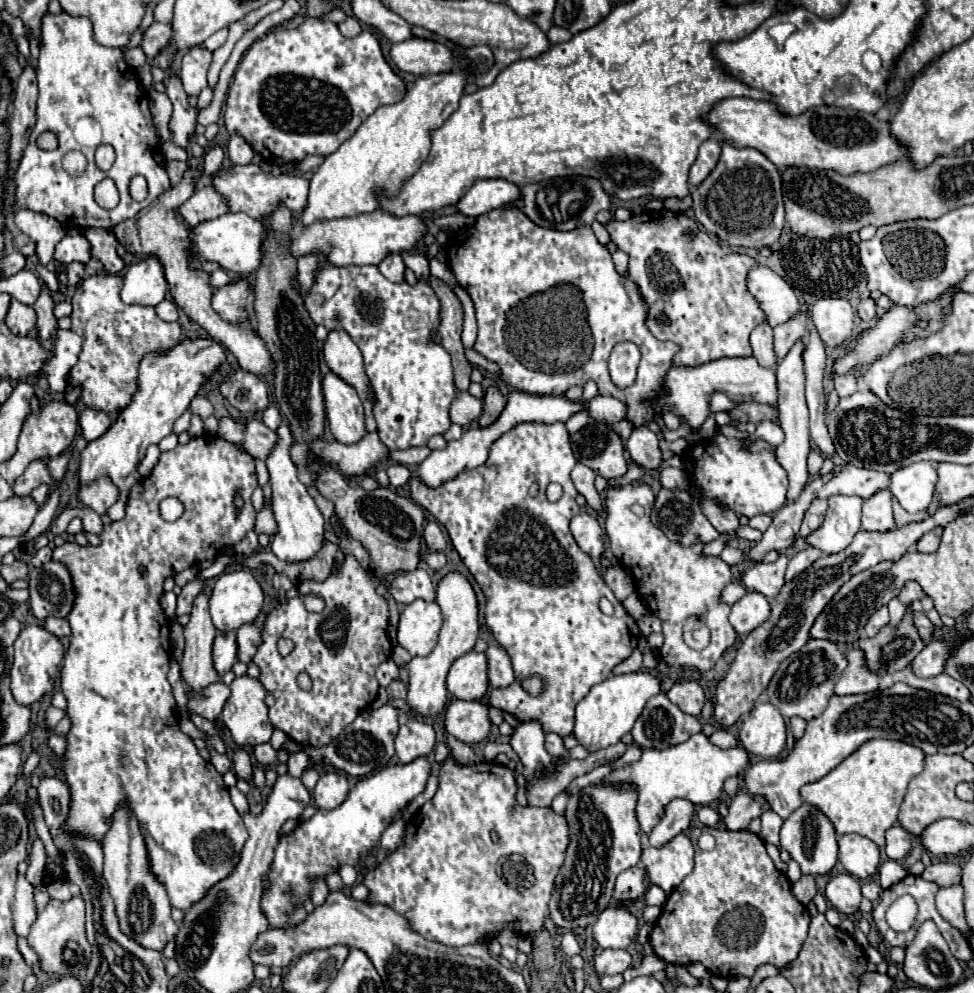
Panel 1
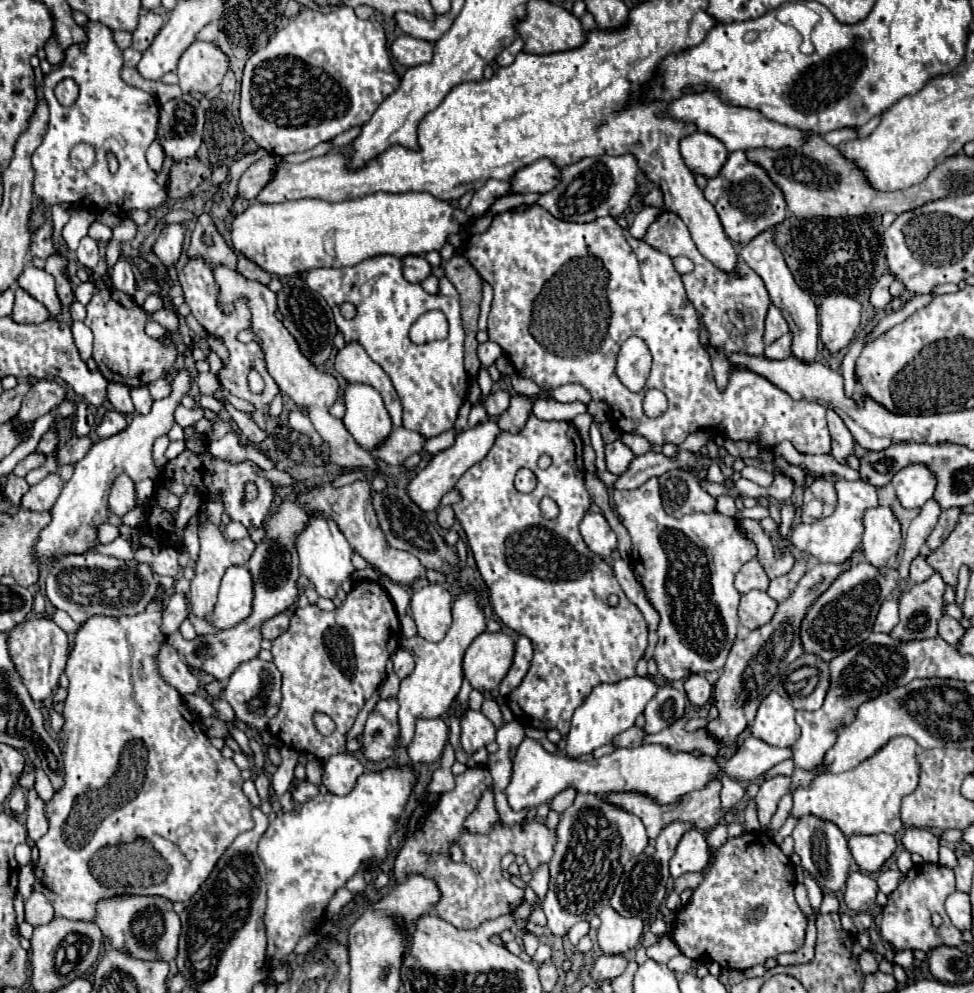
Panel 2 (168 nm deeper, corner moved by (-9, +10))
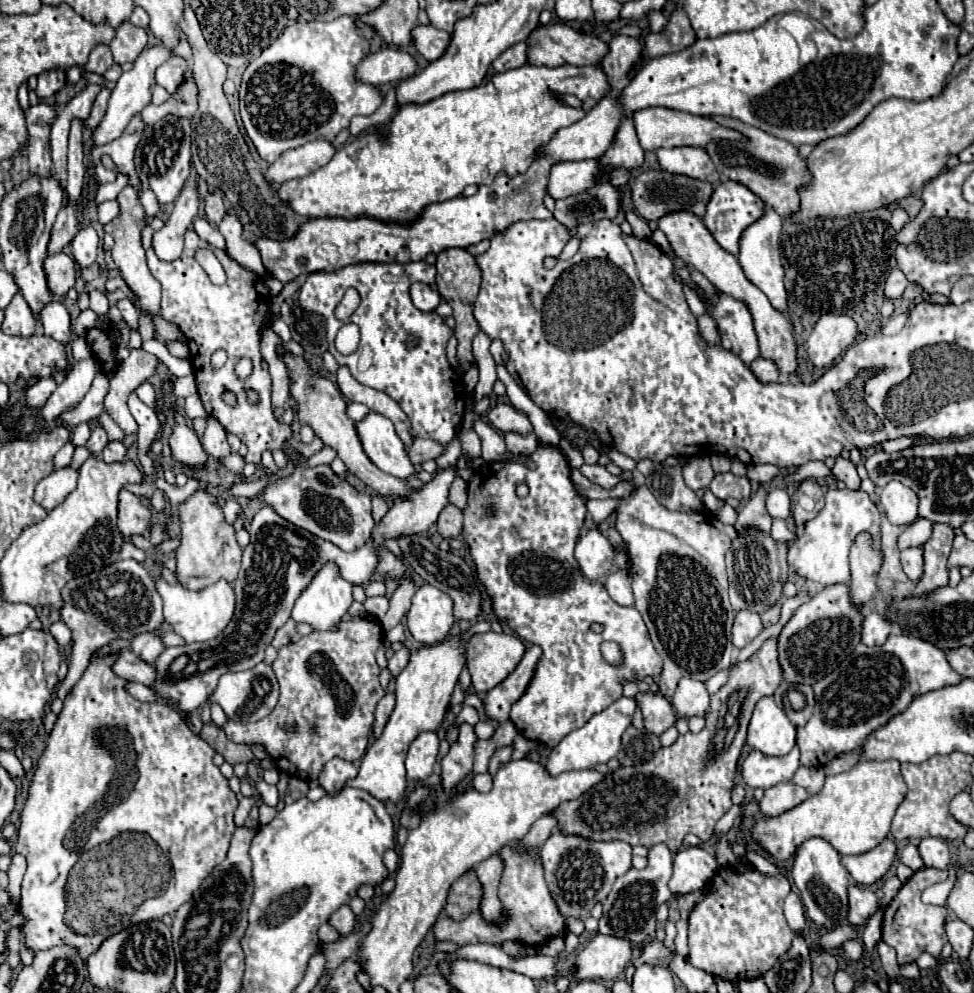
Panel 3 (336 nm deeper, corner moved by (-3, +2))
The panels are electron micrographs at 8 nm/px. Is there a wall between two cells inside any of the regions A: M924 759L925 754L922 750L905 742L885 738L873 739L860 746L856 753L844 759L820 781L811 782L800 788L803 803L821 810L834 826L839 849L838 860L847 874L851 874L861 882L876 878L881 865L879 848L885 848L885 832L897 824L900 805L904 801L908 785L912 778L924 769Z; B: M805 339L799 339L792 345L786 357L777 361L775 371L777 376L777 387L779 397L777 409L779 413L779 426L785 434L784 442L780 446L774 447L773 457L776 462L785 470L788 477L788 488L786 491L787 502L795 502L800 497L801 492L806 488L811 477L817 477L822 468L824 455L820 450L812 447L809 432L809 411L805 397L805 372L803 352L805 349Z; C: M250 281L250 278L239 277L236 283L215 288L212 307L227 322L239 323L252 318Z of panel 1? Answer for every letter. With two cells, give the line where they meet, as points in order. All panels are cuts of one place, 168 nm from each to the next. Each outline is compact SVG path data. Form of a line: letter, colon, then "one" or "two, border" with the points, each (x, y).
A: two, border (837, 835), (849, 832), (857, 833), (868, 837), (879, 847)
B: two, border (812, 447), (806, 459), (806, 468), (810, 477)
C: one

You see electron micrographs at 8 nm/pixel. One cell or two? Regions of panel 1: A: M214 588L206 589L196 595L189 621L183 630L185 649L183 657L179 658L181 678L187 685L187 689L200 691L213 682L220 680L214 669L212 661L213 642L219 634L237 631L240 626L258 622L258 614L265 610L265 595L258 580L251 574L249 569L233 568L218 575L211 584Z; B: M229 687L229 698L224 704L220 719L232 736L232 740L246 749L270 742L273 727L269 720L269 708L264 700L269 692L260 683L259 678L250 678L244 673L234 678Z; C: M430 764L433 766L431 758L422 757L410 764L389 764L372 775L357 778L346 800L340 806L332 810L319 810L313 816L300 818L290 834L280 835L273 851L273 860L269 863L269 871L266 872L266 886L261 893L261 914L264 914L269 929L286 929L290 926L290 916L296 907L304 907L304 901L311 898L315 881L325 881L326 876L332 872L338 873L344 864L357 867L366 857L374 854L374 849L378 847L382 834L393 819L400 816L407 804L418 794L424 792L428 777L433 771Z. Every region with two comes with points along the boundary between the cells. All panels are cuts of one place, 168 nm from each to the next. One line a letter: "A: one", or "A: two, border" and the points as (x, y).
A: two, border (209, 589), (208, 613), (218, 634)
B: one
C: one

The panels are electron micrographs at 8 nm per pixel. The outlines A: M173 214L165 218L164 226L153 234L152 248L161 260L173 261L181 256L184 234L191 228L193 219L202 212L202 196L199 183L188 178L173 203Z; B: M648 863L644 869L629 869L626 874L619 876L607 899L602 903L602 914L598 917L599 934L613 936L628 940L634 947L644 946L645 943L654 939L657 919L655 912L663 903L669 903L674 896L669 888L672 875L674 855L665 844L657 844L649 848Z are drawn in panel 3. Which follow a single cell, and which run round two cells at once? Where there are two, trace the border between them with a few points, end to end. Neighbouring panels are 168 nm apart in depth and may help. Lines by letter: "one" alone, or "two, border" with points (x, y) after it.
A: one
B: one

